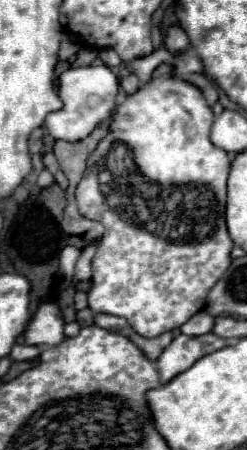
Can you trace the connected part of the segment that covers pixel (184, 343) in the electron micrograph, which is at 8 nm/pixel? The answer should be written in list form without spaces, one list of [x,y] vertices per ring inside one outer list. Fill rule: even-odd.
[[[215,333],[199,335],[199,337],[187,337],[179,335],[171,341],[171,345],[163,351],[163,355],[157,359],[157,369],[161,375],[161,385],[169,383],[179,373],[187,371],[197,359],[225,347],[225,341],[217,337]]]

